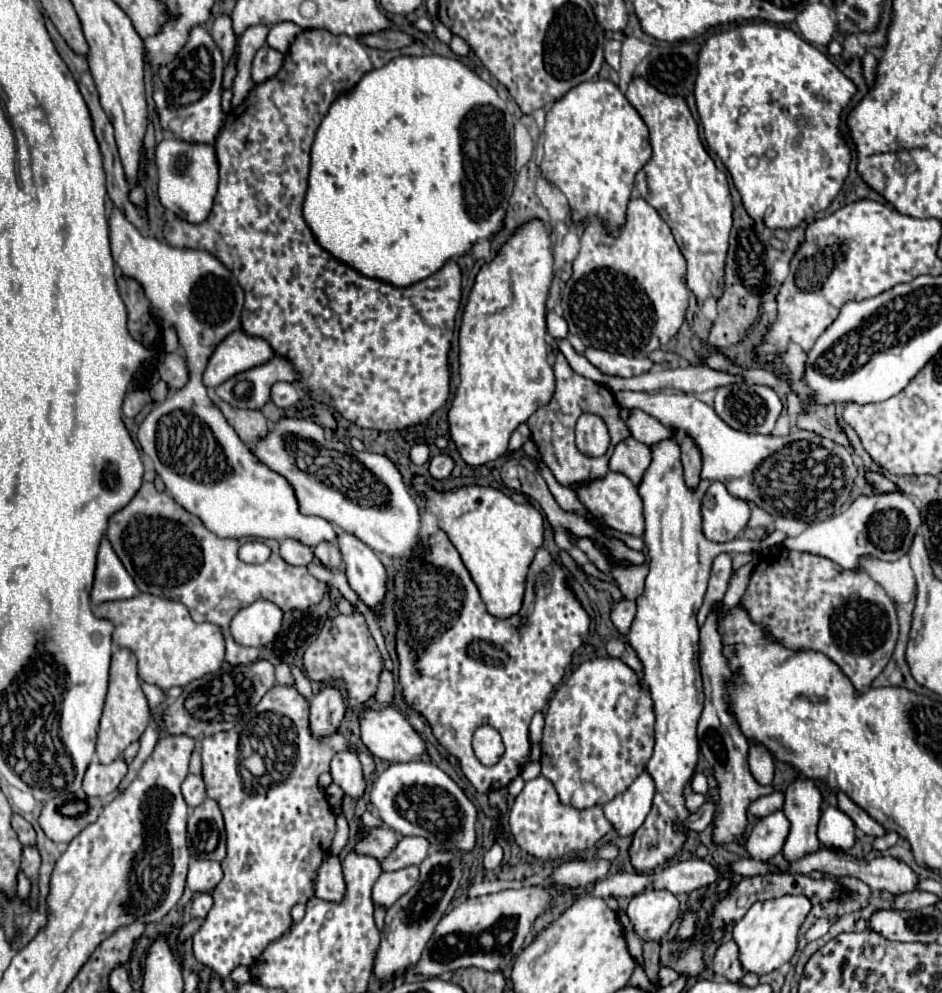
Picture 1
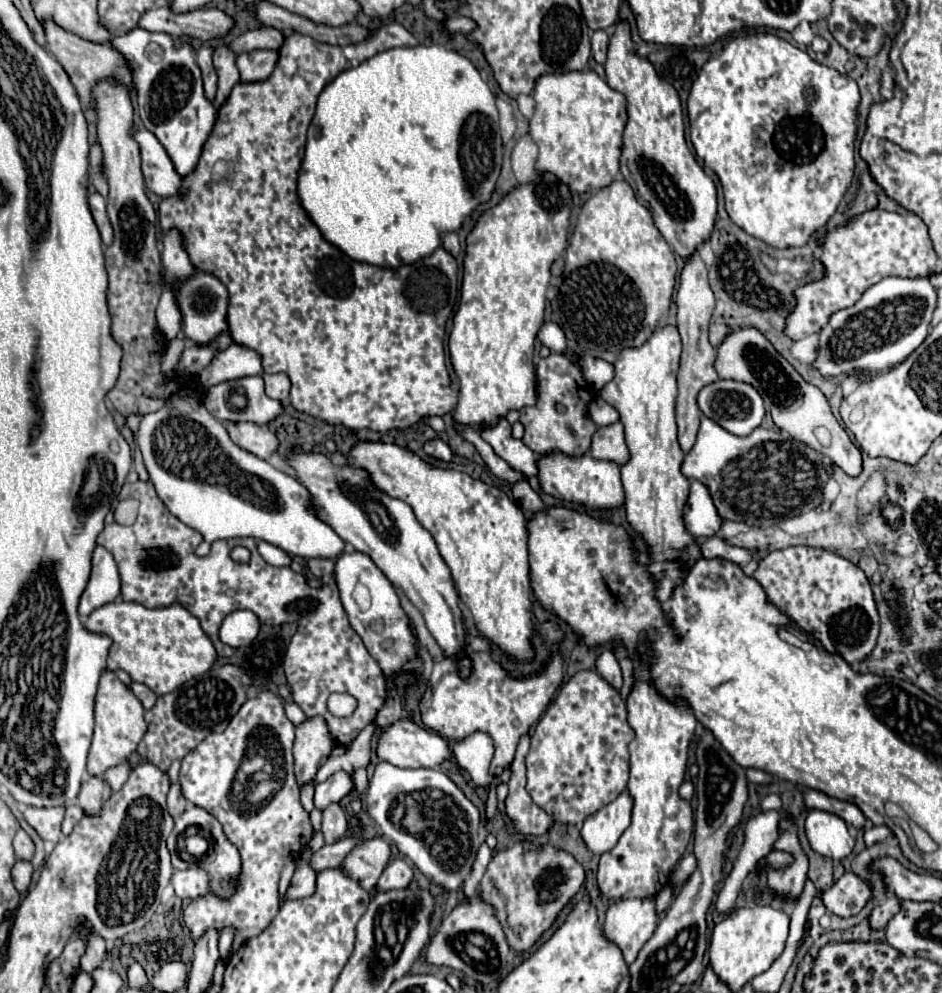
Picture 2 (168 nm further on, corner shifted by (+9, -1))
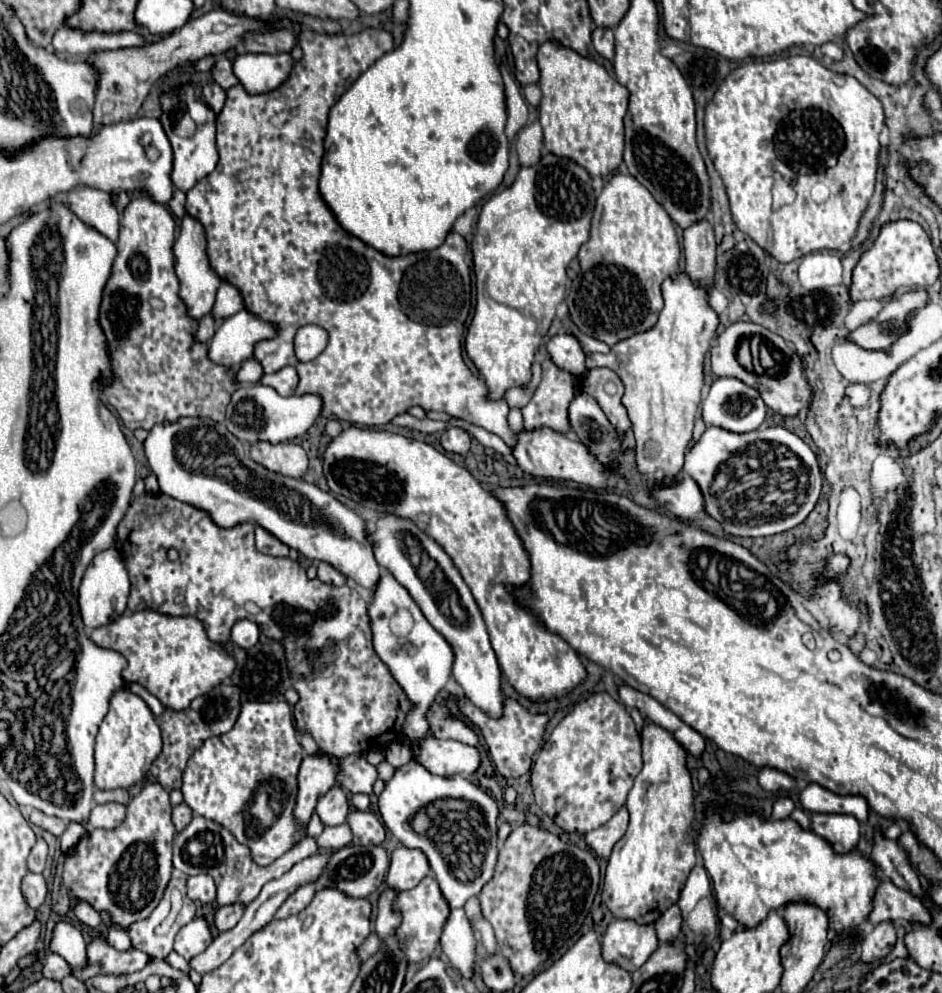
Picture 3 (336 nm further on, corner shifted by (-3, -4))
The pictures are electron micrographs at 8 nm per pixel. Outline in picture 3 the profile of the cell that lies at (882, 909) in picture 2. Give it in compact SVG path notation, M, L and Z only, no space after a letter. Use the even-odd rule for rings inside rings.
M891 920L875 926L871 934L867 934L861 942L861 960L873 962L887 956L895 946L895 926Z

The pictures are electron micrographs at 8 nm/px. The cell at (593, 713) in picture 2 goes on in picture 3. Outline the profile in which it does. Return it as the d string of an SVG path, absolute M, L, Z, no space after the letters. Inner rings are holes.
M597 692L585 702L579 702L551 732L543 744L533 768L531 786L539 808L565 832L585 834L611 820L611 816L625 806L627 794L639 774L641 762L641 738L637 734L635 722L627 708L611 698L607 692Z

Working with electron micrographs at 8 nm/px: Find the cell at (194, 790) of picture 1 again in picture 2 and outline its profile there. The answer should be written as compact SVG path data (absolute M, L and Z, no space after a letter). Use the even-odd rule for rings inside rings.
M179 783L171 785L169 795L167 795L167 809L169 809L171 817L177 819L177 817L185 811L185 807L187 807L187 801L183 799L183 795L181 795L181 791L179 791Z

